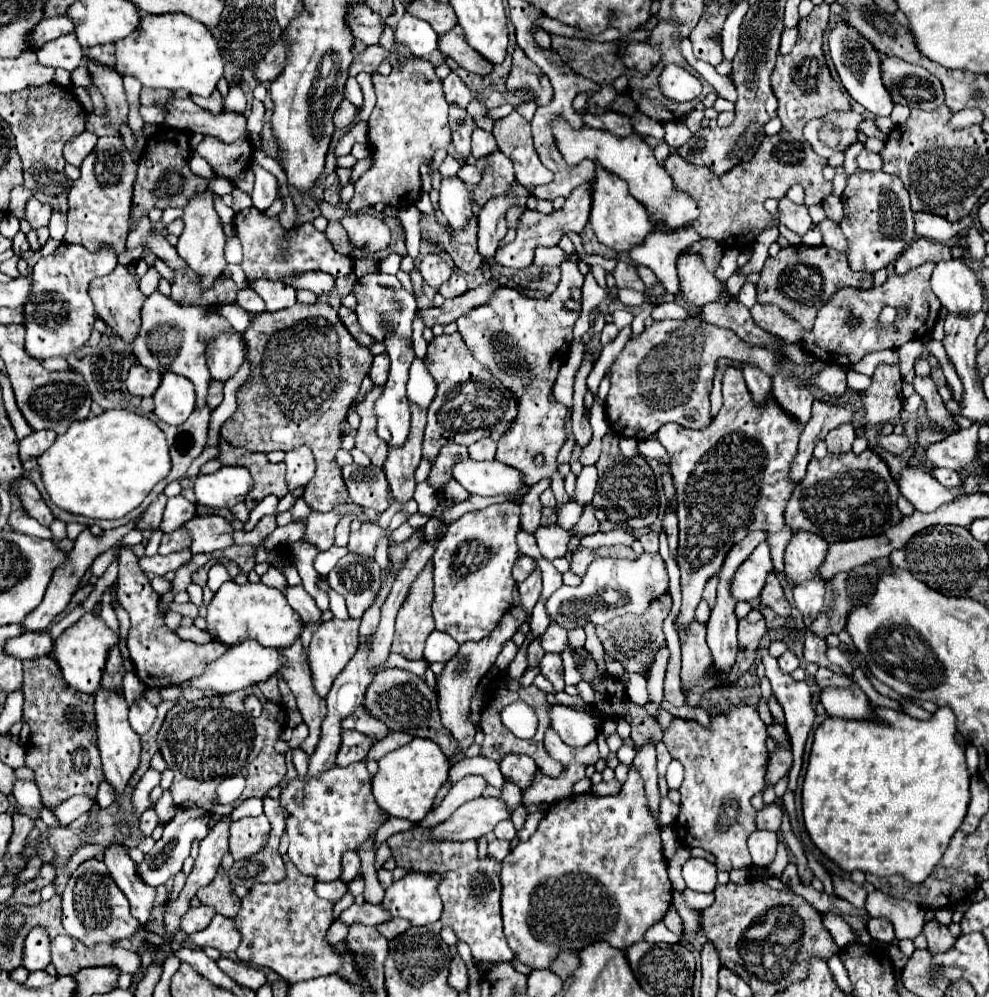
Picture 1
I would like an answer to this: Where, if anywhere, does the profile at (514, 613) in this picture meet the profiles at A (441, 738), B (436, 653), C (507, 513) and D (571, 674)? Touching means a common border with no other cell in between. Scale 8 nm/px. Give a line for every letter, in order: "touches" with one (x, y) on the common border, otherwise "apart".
A: touches (444, 725)
B: touches (454, 656)
C: touches (489, 632)
D: apart

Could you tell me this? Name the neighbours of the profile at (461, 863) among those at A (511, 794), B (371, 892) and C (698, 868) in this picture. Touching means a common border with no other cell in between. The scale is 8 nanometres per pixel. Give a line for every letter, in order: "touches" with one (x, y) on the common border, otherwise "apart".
A: apart
B: apart
C: apart

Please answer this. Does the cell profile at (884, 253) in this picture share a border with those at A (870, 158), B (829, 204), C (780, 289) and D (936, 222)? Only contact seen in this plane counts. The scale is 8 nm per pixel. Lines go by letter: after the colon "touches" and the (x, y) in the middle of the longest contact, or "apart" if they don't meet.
A: touches (868, 169)
B: touches (842, 209)
C: touches (856, 270)
D: touches (914, 224)

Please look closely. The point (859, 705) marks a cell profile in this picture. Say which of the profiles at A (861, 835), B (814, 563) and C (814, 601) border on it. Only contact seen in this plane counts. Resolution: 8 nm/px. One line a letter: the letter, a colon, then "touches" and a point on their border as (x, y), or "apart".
A: touches (855, 718)
B: apart
C: apart

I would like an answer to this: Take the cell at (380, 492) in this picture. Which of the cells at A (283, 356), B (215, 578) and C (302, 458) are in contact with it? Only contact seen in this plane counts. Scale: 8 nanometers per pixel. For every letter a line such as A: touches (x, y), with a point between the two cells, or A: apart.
A: touches (344, 483)
B: apart
C: apart

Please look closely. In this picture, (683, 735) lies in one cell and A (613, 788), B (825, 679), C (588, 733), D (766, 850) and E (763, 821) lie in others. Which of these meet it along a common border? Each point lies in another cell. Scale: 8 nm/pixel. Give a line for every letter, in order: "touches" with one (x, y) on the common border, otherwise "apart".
A: apart
B: apart
C: apart
D: touches (748, 849)
E: touches (755, 821)

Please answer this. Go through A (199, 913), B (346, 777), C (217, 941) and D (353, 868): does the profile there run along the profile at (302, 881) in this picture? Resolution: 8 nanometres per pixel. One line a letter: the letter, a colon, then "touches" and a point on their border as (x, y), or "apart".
A: apart
B: touches (303, 872)
C: touches (240, 933)
D: apart

